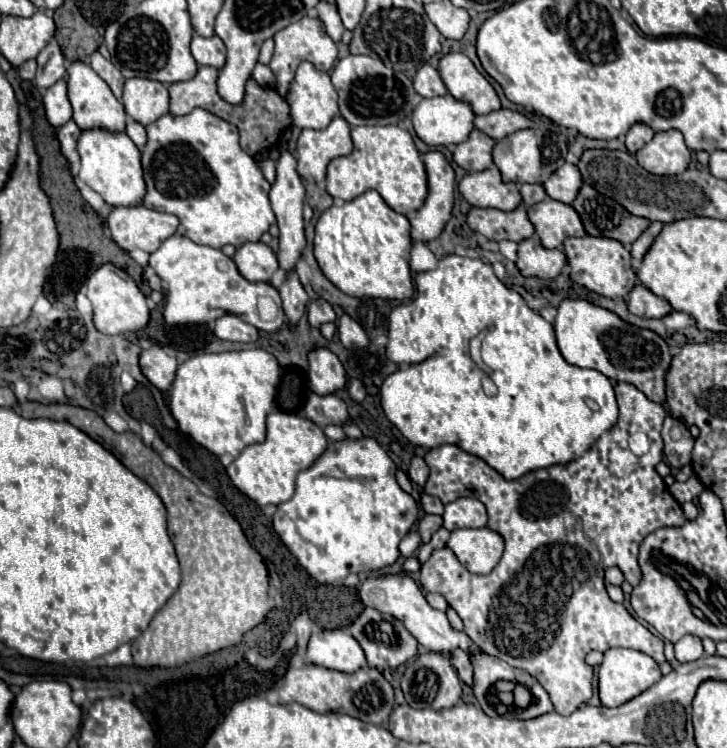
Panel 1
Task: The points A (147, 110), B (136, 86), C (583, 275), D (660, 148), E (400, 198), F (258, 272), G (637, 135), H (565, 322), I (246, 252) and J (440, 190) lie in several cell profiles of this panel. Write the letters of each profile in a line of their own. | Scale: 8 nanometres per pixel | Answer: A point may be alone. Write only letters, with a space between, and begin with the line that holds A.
A B
C
D
E
F I
G
H
J

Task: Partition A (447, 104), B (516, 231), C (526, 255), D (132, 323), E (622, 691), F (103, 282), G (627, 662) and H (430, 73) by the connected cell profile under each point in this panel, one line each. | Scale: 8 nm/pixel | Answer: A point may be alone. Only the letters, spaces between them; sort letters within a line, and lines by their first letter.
A
B
C
D F
E G
H

